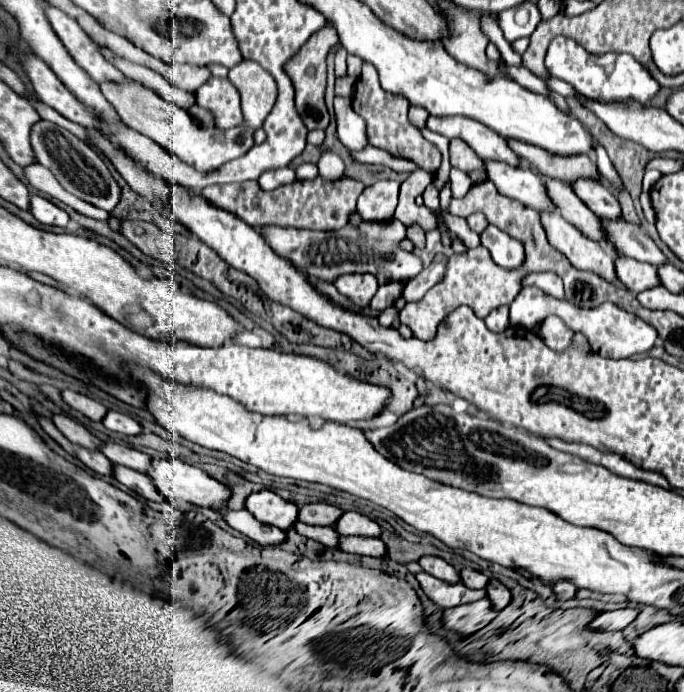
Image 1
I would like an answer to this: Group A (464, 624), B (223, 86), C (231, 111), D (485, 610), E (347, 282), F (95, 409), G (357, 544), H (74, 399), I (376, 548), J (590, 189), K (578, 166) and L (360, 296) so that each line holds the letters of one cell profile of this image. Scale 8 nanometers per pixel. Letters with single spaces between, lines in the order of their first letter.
A D
B C
E L
F H
G I
J
K

